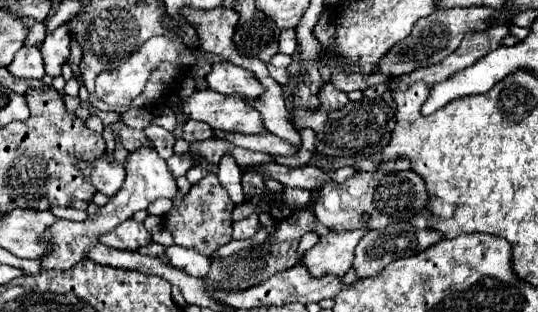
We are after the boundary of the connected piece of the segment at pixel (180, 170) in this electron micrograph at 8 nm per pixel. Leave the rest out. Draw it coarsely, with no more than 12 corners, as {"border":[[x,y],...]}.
{"border":[[198,152],[172,154],[168,158],[174,176],[186,174],[194,164],[206,164]]}

